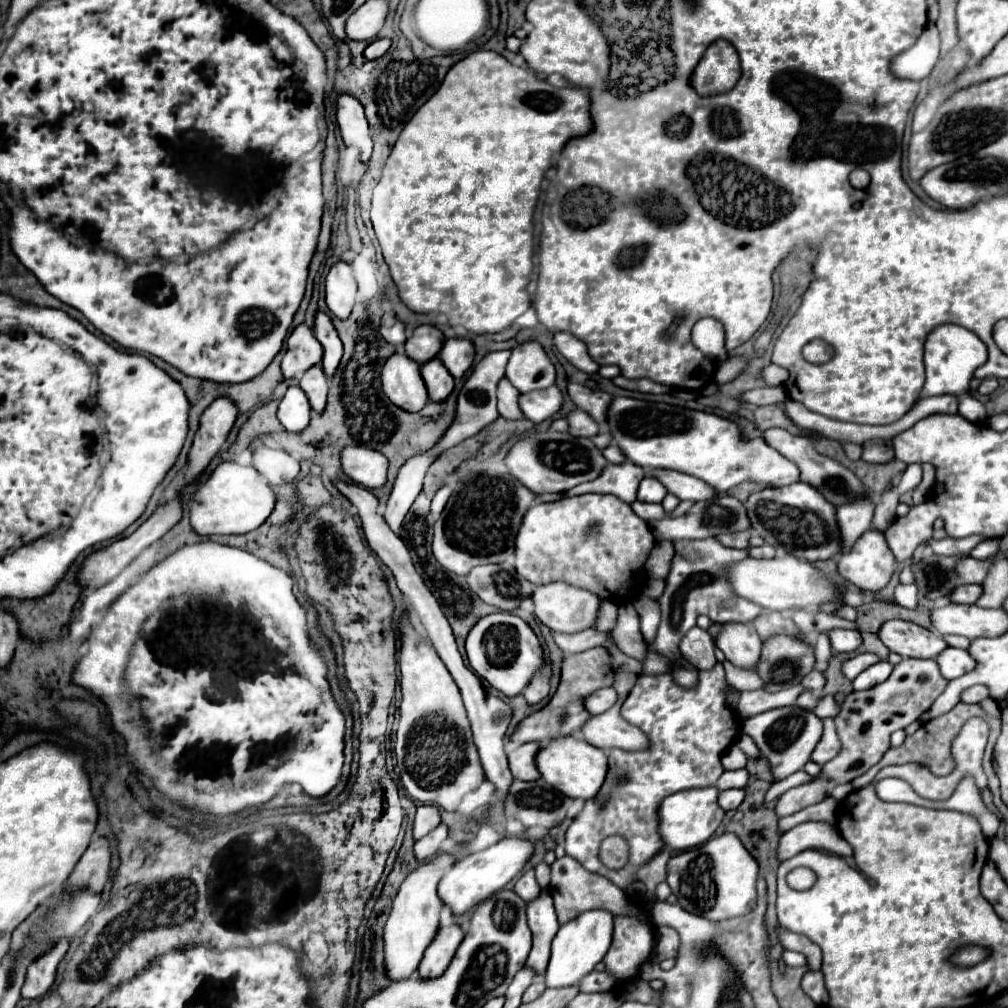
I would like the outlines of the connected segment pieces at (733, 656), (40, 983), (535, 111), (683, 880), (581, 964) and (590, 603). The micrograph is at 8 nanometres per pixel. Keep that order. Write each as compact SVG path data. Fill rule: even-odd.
M742 623L722 625L722 631L716 639L716 647L724 651L726 659L734 667L758 673L762 641L752 625L742 625Z
M62 939L54 947L50 947L46 953L42 953L36 961L32 961L32 965L28 967L28 973L26 973L26 983L22 987L22 997L36 999L52 987L56 967L66 951L68 951L68 941Z
M474 51L448 71L440 89L406 123L404 131L400 133L384 165L382 179L374 187L374 197L372 197L372 225L378 243L382 247L384 261L388 263L390 275L398 287L398 295L410 311L444 313L450 325L462 325L470 333L500 333L506 327L510 327L514 319L520 317L530 307L530 295L526 291L526 285L532 273L532 253L534 253L532 217L534 217L536 199L540 195L540 183L544 179L544 171L550 167L552 155L560 153L570 137L578 137L586 133L586 129L590 129L588 107L590 107L590 99L586 99L586 89L578 89L578 87L556 89L546 79L538 77L532 71L514 67L510 61L506 61L502 55L494 51Z
M734 833L712 837L698 849L682 851L668 861L668 885L682 909L710 921L722 921L750 913L756 901L758 863Z
M590 909L564 923L552 941L552 957L544 973L546 987L570 987L582 981L582 977L604 959L612 943L612 933L614 933L614 915L606 909Z
M540 585L534 595L536 617L556 633L578 633L594 627L600 601L586 589L574 589L572 585Z

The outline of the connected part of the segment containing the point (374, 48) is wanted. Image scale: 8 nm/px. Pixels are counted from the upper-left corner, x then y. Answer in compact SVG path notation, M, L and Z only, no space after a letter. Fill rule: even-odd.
M382 37L382 39L372 41L372 43L366 47L364 55L366 55L368 59L378 59L378 57L382 57L382 55L384 55L388 49L390 49L390 39Z

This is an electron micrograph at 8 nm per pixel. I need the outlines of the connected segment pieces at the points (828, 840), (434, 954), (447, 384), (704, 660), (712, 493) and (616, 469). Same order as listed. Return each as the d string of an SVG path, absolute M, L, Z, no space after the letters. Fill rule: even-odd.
M800 823L798 827L786 831L780 837L778 843L778 859L788 859L790 855L794 857L796 853L808 849L808 847L818 847L818 849L826 849L832 851L836 855L842 857L852 857L852 847L842 839L842 835L834 829L834 825L826 825L826 823Z
M450 925L450 927L440 927L438 933L434 935L430 947L424 951L424 957L420 961L420 977L430 979L430 977L440 977L448 963L452 961L458 945L462 943L464 933L458 925Z
M438 357L422 367L422 377L432 401L446 401L454 389L454 377L450 377L448 369L442 365L442 361L438 361Z
M694 627L684 639L682 639L682 645L680 645L680 651L682 651L682 657L686 661L690 661L694 667L698 669L712 669L718 661L714 657L714 641L710 639L710 635L700 629L700 627Z
M658 469L652 473L654 477L660 479L660 483L668 489L668 493L676 495L682 501L708 501L714 499L718 493L714 487L710 487L708 483L704 483L702 479L690 477L686 473L678 473L678 471L668 471L668 469Z
M624 461L620 465L608 463L602 475L590 483L576 485L570 489L572 495L584 495L584 493L610 493L622 499L624 503L634 503L636 501L636 489L644 477L642 467Z

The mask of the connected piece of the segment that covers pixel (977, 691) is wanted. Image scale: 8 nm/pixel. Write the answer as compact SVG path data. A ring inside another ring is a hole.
M974 685L974 687L968 687L968 689L962 691L960 701L978 703L978 701L982 701L982 697L988 697L988 689L984 685Z

